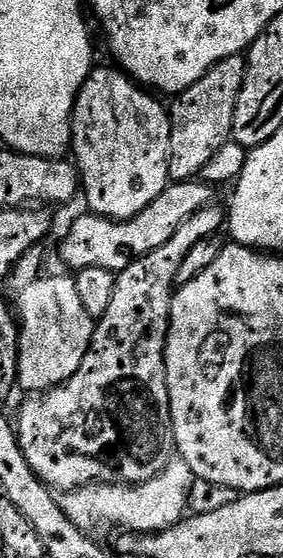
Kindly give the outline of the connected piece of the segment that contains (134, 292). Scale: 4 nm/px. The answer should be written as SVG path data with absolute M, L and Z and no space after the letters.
M218 205L205 207L193 215L160 249L152 249L144 257L132 261L117 272L116 293L108 304L108 313L97 320L88 353L76 373L61 387L25 396L16 418L20 449L28 457L28 465L36 477L55 492L70 493L92 483L124 483L137 485L154 479L170 463L175 462L174 430L166 380L166 342L170 332L172 301L178 283L178 270L204 237L212 237L223 230L228 215Z

